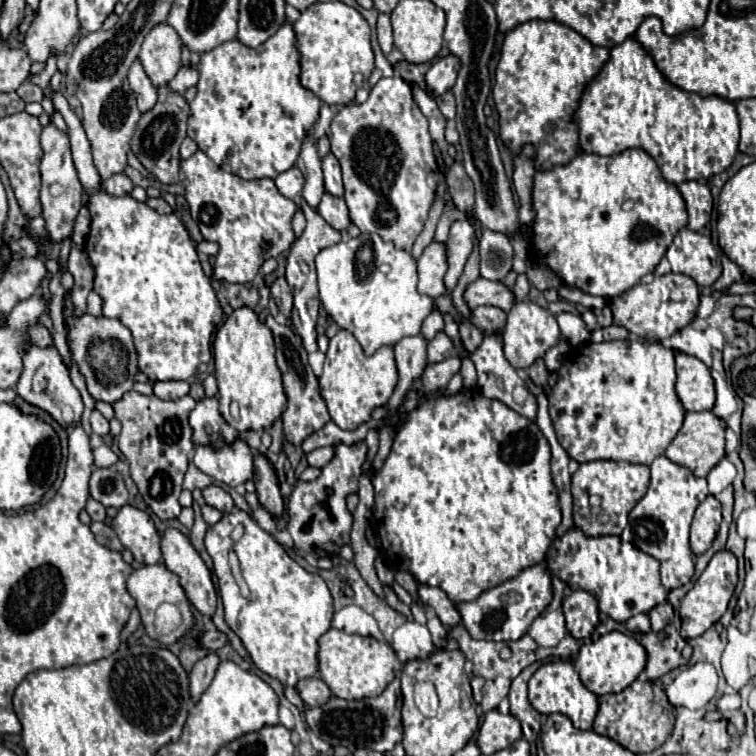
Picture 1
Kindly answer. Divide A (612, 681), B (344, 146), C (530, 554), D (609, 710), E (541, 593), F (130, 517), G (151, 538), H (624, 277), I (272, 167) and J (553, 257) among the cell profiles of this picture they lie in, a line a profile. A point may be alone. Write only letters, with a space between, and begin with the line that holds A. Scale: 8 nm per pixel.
A
B
C
D
E
F G
H J
I

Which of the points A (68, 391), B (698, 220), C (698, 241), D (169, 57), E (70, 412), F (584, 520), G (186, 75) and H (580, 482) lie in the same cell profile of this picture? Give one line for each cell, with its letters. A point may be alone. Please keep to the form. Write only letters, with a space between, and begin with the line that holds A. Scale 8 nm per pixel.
A E
B
C
D
F H
G

